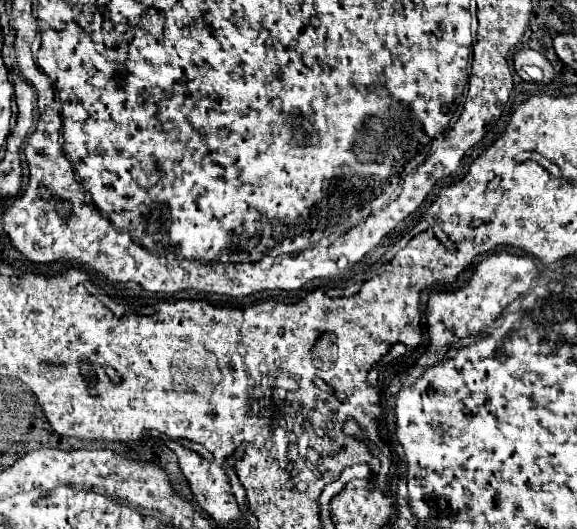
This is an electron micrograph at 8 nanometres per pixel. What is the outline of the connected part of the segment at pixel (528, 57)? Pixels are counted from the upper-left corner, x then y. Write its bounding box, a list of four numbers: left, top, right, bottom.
[514,49,554,83]

